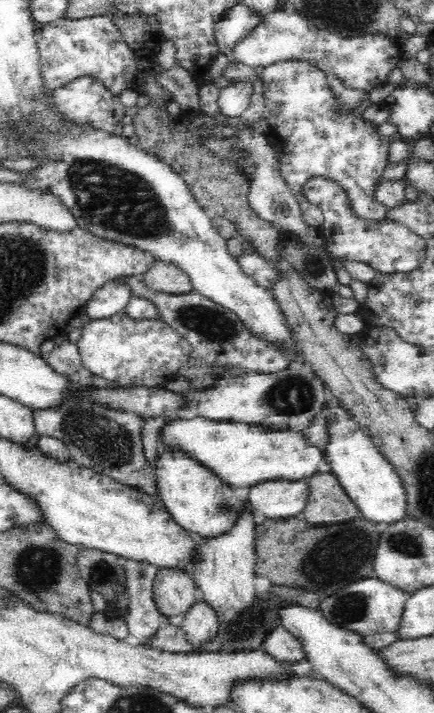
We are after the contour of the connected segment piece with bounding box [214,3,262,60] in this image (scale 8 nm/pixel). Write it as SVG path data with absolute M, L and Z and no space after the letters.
M234 4L224 10L224 14L214 26L214 32L219 48L228 55L229 60L233 60L230 50L234 42L250 32L260 20L262 16L245 4Z

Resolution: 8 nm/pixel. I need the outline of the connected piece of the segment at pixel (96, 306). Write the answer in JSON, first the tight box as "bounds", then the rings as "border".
{"bounds":[84,276,134,318],"border":[[[130,276],[110,278],[94,290],[84,306],[90,318],[106,318],[125,308],[134,295],[133,288],[127,281],[129,278]]]}

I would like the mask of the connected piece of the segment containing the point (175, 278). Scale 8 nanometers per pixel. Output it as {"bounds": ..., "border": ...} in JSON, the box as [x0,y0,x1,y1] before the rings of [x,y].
{"bounds":[140,260,190,292],"border":[[[154,260],[140,275],[140,281],[154,292],[190,292],[190,277],[178,265]]]}

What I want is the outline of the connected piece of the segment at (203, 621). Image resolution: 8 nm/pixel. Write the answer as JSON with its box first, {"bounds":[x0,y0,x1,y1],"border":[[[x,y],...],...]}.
{"bounds":[179,600,220,643],"border":[[[201,600],[195,601],[179,620],[192,643],[208,641],[218,633],[220,615],[214,605]]]}

